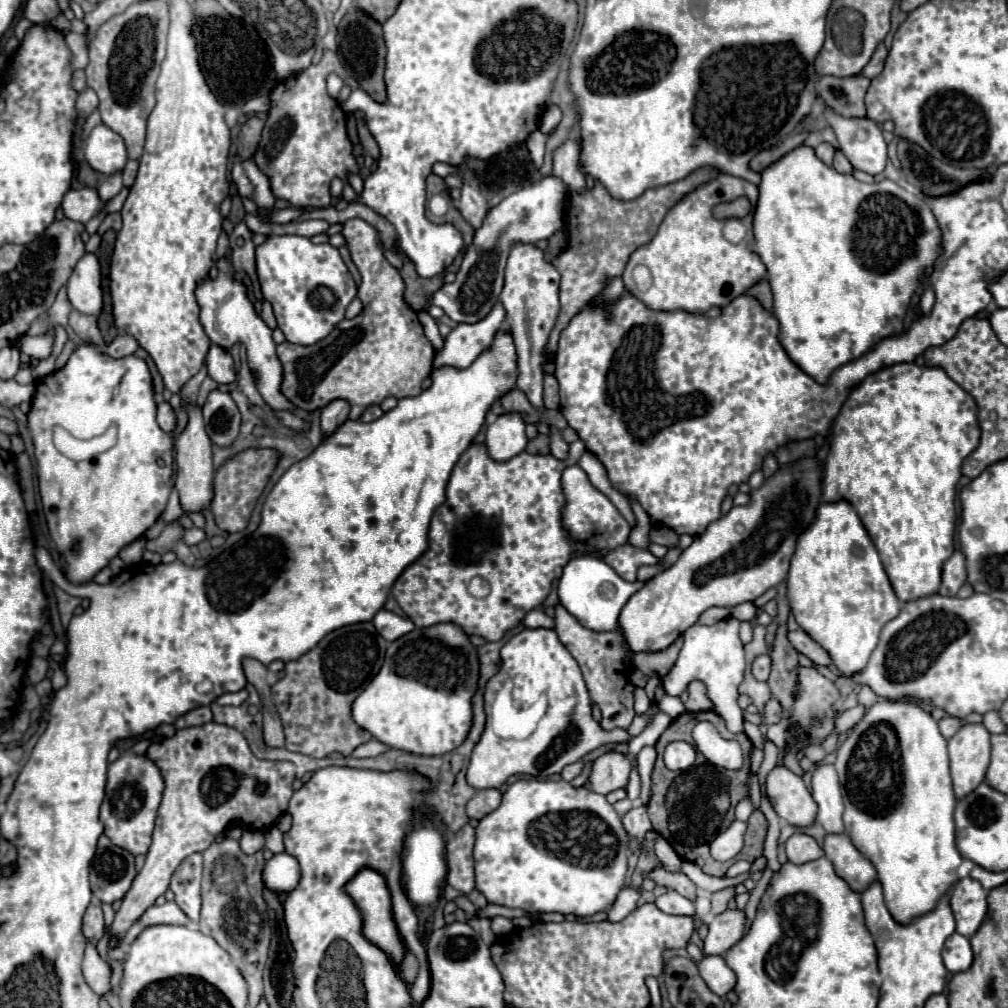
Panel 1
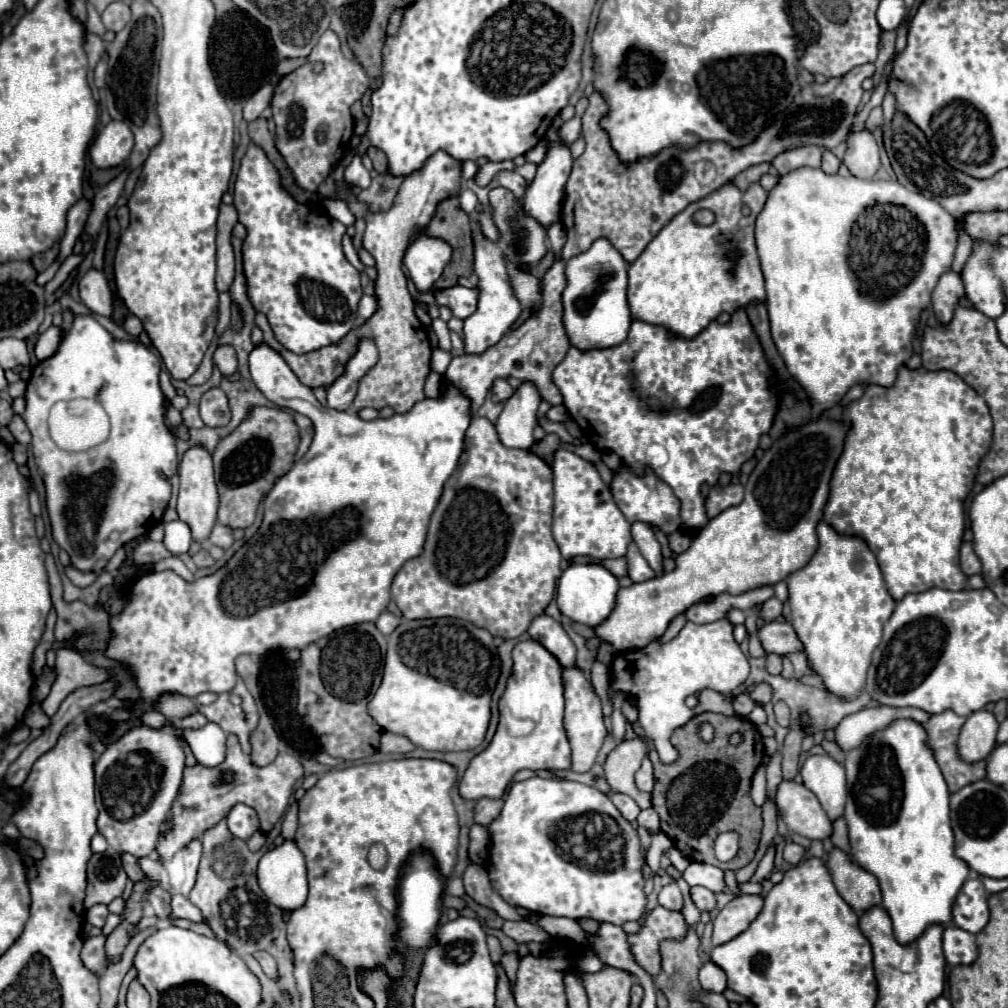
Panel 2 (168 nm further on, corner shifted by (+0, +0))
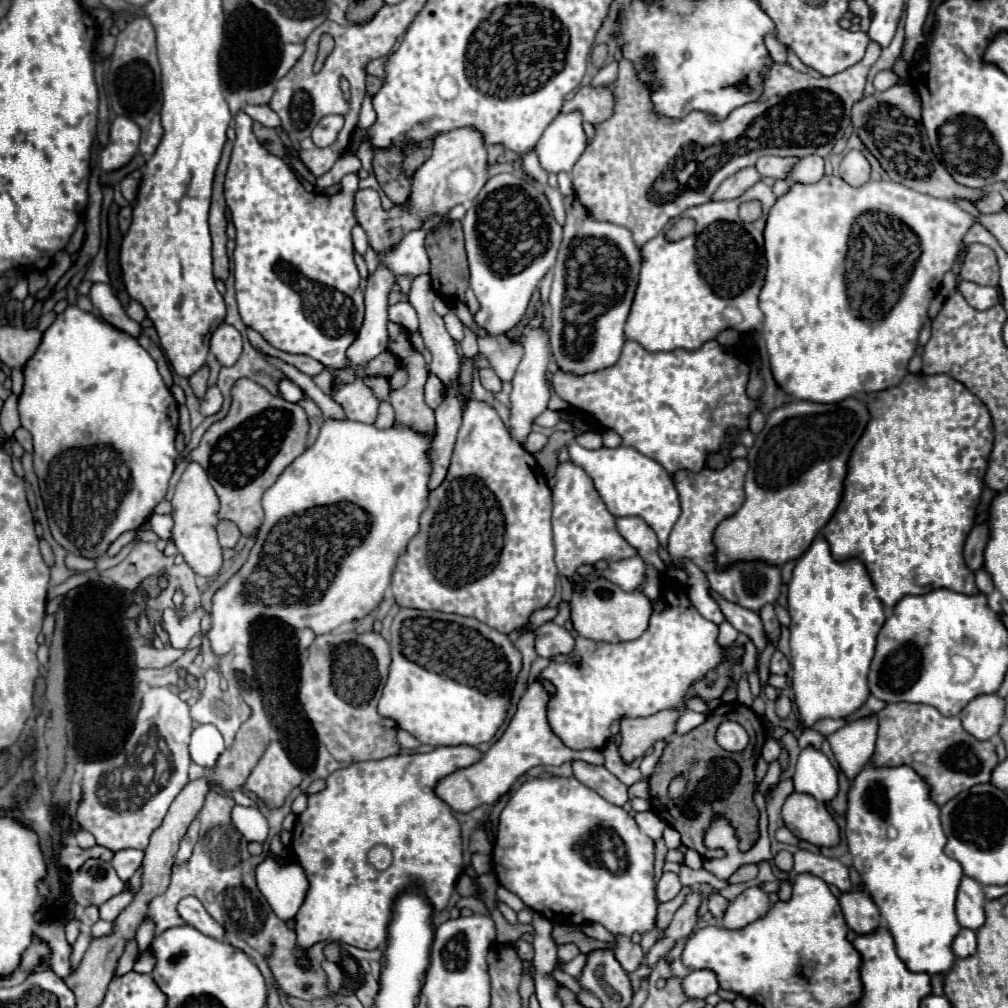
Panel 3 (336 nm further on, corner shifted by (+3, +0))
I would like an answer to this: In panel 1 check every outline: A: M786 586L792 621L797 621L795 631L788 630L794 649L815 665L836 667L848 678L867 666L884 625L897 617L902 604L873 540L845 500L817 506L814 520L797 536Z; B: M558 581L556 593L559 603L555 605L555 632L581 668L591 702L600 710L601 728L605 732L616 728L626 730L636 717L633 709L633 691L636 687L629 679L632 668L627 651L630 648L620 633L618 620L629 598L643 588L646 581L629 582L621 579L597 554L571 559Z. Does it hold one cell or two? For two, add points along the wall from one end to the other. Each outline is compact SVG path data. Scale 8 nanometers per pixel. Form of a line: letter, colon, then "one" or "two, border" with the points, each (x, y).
A: two, border (796, 627), (802, 628), (828, 654), (832, 665)
B: two, border (559, 603), (585, 627), (597, 631), (618, 629)

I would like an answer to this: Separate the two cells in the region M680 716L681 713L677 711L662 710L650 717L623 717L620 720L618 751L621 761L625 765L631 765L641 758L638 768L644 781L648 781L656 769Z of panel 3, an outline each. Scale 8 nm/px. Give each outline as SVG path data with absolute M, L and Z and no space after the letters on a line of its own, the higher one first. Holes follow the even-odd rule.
M662 710L650 717L623 717L618 737L621 761L631 765L636 759L644 758L656 742L669 740L680 716L677 711Z
M660 740L655 743L652 750L645 755L644 758L641 758L641 764L639 765L640 773L642 773L642 779L648 781L650 775L656 769L656 765L658 764L659 758L662 756L662 753L666 747L667 741Z

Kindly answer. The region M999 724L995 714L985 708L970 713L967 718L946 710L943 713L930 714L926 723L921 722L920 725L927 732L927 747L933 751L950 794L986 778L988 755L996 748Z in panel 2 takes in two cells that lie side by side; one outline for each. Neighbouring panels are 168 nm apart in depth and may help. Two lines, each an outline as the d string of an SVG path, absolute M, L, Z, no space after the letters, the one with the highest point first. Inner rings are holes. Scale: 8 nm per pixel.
M985 708L970 713L961 726L958 739L958 751L962 759L976 763L988 758L993 748L996 748L999 724L995 714Z
M950 710L939 714L930 714L930 719L920 725L923 726L925 732L927 732L927 747L933 751L933 756L945 781L947 782L947 788L949 793L956 793L963 787L973 784L973 782L981 781L986 778L986 767L988 758L976 761L976 763L969 763L962 759L961 754L958 751L958 739L961 726L965 724L966 717L955 714Z

